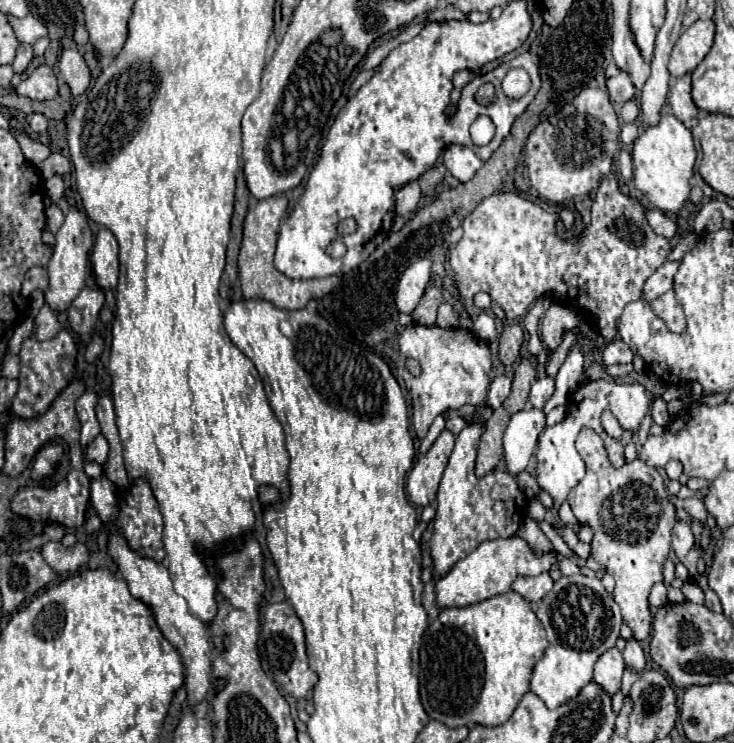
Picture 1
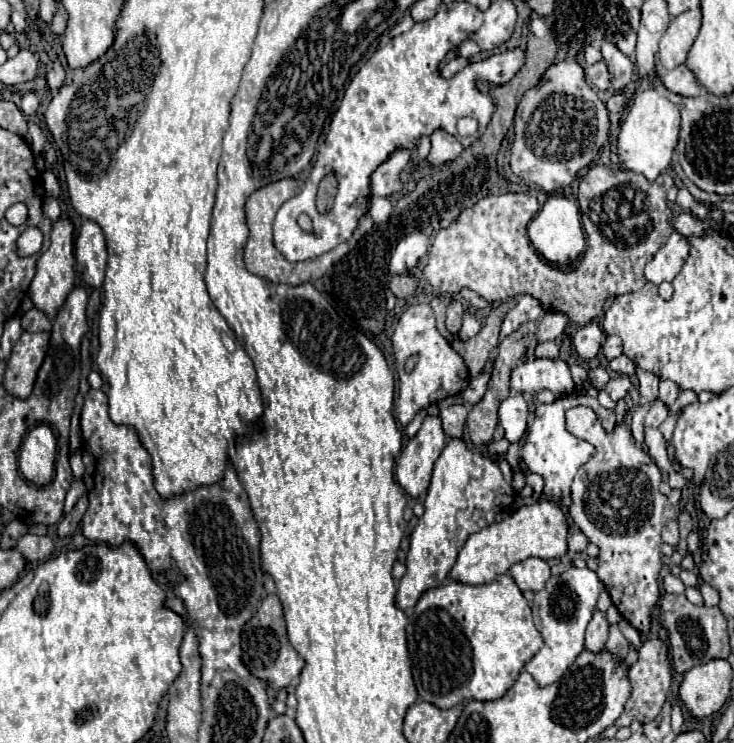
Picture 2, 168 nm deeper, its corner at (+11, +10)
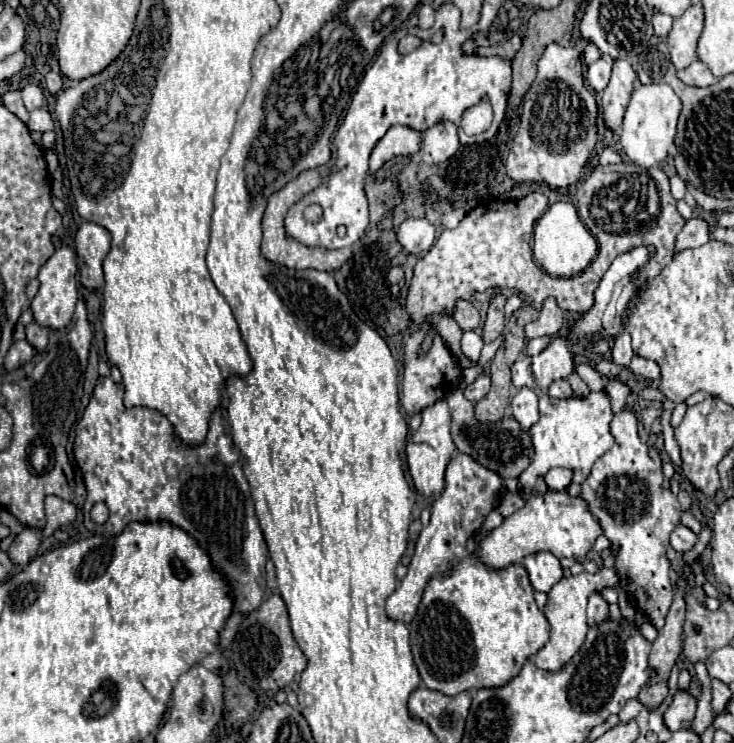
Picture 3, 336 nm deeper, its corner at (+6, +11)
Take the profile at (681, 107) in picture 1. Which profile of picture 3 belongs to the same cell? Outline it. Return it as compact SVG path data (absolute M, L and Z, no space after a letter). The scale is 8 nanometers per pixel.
M700 60L692 62L688 68L684 70L678 70L676 76L688 84L688 86L698 86L698 88L704 88L704 86L712 86L716 82L716 78L712 76L712 72L706 68L706 64L702 64Z

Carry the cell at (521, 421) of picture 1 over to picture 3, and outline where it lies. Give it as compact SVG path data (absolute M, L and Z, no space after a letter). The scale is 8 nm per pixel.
M522 388L512 398L512 416L514 420L528 430L538 420L538 396L530 388Z

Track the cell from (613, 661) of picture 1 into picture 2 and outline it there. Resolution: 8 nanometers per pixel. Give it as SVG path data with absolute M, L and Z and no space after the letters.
M595 611L593 619L587 625L587 635L585 635L585 649L597 653L605 647L607 641L607 633L609 633L609 623L603 611Z

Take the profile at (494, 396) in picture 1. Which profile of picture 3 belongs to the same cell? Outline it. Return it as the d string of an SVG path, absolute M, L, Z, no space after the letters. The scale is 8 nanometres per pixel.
M480 374L472 384L468 384L464 388L464 396L472 402L478 402L480 398L484 398L488 394L488 390L490 390L490 376Z

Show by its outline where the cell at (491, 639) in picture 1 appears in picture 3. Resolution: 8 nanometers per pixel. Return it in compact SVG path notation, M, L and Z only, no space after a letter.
M474 556L462 560L450 576L432 578L424 590L418 612L408 626L414 662L424 686L446 696L456 696L472 688L506 686L522 670L524 662L546 644L550 634L548 620L538 610L532 594L534 588L522 566L512 564L504 570L490 570Z

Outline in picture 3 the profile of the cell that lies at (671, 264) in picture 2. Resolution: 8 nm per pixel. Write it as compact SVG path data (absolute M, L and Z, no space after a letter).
M692 218L684 224L684 228L680 230L680 234L676 236L676 254L688 248L698 248L702 244L706 244L710 240L708 234L708 224L700 218Z

